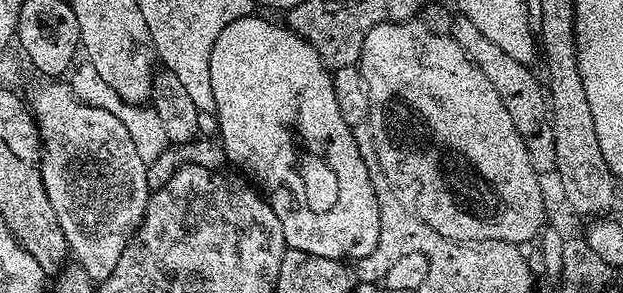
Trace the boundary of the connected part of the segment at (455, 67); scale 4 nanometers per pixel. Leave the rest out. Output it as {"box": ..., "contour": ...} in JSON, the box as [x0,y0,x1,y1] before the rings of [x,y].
{"box":[358,19,546,246],"contour":[[[419,19],[406,21],[387,21],[378,27],[374,27],[366,35],[366,43],[362,43],[362,51],[358,68],[362,79],[366,83],[366,91],[370,99],[370,111],[368,112],[368,126],[372,128],[374,147],[378,151],[378,163],[382,163],[382,171],[386,171],[388,185],[396,192],[400,202],[412,212],[426,227],[438,231],[438,235],[447,237],[448,240],[457,243],[495,243],[507,241],[510,245],[523,246],[524,241],[534,242],[541,236],[545,228],[546,220],[543,209],[542,191],[539,190],[539,177],[527,154],[522,136],[514,127],[510,114],[506,111],[505,104],[498,97],[494,86],[483,74],[478,64],[470,60],[466,51],[462,49],[453,37],[434,35],[434,31],[426,31],[426,27]]]}

